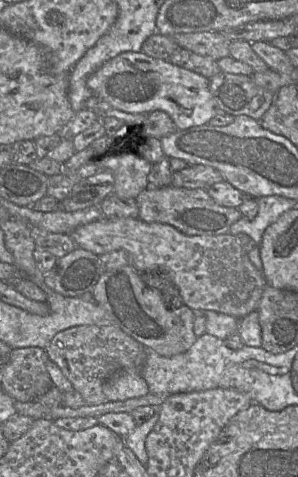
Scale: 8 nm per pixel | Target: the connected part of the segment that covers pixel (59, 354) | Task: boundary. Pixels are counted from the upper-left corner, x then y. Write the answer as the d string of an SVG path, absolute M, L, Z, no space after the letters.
M114 325L71 327L58 332L44 350L47 358L80 393L85 405L108 402L102 390L103 383L120 370L141 372L146 360L146 348Z

